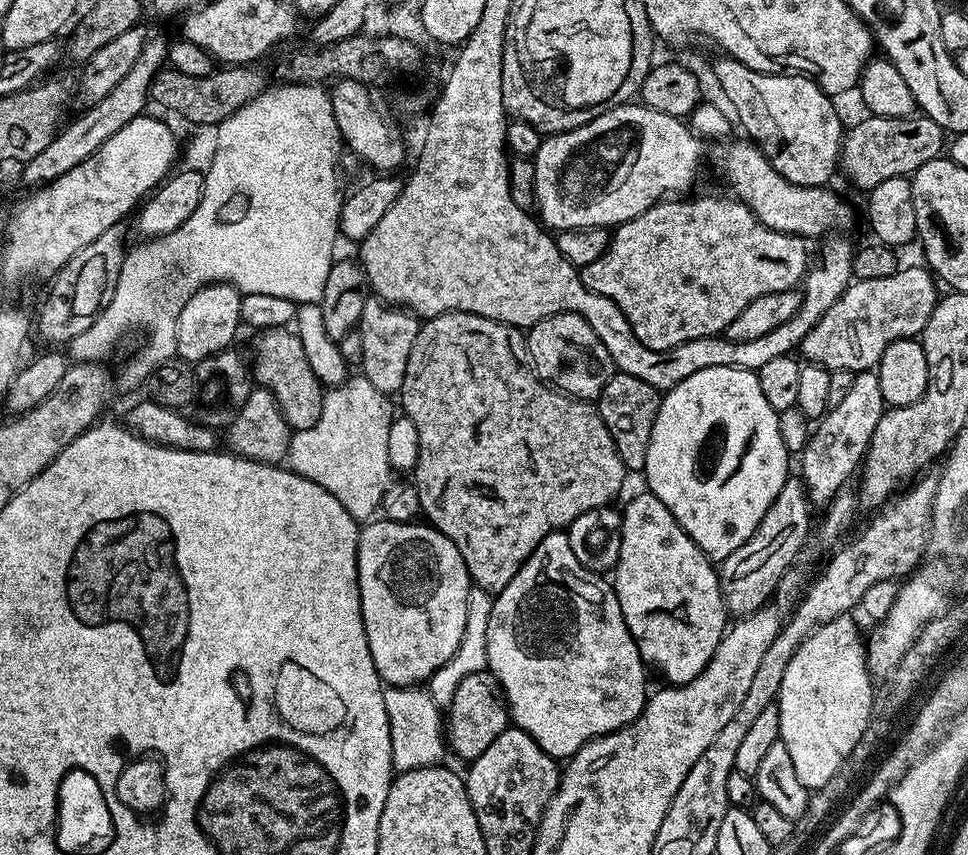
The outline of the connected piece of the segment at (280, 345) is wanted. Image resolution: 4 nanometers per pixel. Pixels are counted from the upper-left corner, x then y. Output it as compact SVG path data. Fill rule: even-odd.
M266 328L257 336L260 337L252 348L252 356L250 352L250 367L255 383L274 394L289 428L295 431L309 429L318 422L319 415L322 414L326 392L314 370L310 370L310 362L306 359L306 350L302 350L302 342L295 331L288 328Z

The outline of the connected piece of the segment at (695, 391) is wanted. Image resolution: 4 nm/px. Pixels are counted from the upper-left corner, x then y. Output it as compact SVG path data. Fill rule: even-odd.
M710 366L710 370L698 370L698 374L690 374L686 382L678 382L678 386L663 393L660 409L654 418L654 430L650 434L642 476L643 479L648 479L647 491L658 497L662 506L670 510L670 514L674 514L684 533L701 548L705 556L713 562L723 562L727 556L734 554L734 550L738 550L738 546L742 546L752 537L758 522L762 522L766 510L770 510L774 498L778 498L778 490L782 490L782 486L790 479L788 460L790 454L782 442L782 434L778 434L778 414L772 409L770 402L766 402L766 394L762 394L762 386L756 373L730 366Z

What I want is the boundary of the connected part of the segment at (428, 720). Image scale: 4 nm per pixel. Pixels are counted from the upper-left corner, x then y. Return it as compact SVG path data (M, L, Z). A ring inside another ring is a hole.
M420 686L411 688L389 687L384 693L386 714L390 722L392 767L397 773L431 768L439 765L446 753L446 724L442 712L436 709L432 696Z

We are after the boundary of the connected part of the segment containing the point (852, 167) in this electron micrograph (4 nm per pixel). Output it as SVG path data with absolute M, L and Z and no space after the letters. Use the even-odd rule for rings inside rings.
M911 114L904 117L880 117L865 115L861 124L845 131L840 146L838 168L848 175L852 184L863 190L871 190L886 178L911 177L913 172L937 159L946 148L946 133L929 116ZM945 139L945 140L944 140Z

